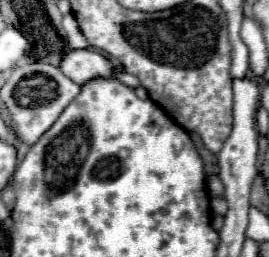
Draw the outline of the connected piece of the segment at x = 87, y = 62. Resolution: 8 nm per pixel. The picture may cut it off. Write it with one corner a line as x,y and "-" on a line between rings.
68,49
60,61
60,71
82,85
94,77
110,77
112,63
98,51

